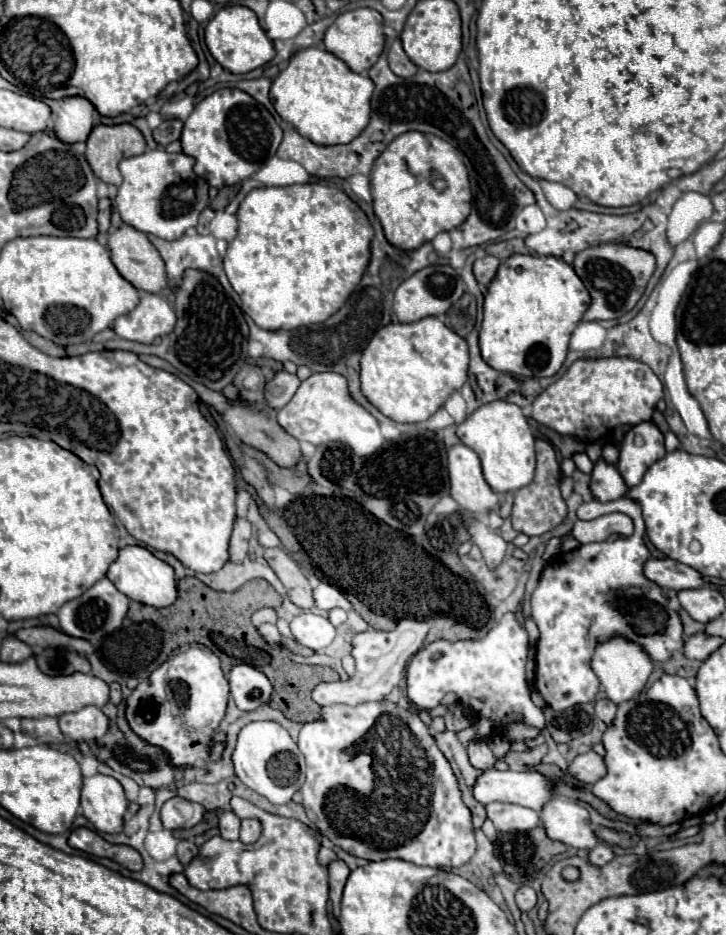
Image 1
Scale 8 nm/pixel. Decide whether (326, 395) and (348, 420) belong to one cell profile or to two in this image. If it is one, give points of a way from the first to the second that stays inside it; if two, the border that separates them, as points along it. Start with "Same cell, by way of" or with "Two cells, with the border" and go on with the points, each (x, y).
Same cell, by way of (348, 419)

